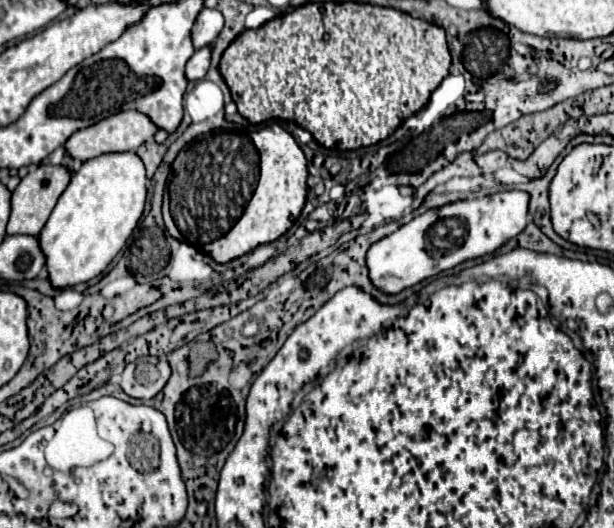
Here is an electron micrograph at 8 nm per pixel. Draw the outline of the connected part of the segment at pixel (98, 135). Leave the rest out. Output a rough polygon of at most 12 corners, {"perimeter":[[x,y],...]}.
{"perimeter":[[124,110],[74,132],[64,144],[86,162],[132,152],[158,132],[138,110]]}

